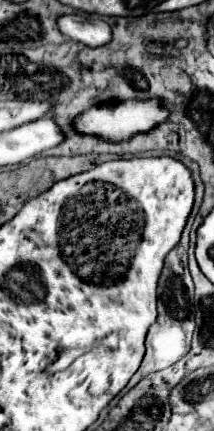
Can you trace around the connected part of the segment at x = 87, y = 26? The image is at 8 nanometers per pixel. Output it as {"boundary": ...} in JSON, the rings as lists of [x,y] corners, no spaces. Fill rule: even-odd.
{"boundary":[[[62,16],[58,20],[58,26],[62,28],[62,34],[68,36],[68,40],[82,42],[90,48],[104,46],[112,40],[112,28],[100,20],[100,18],[84,18],[84,16]]]}

